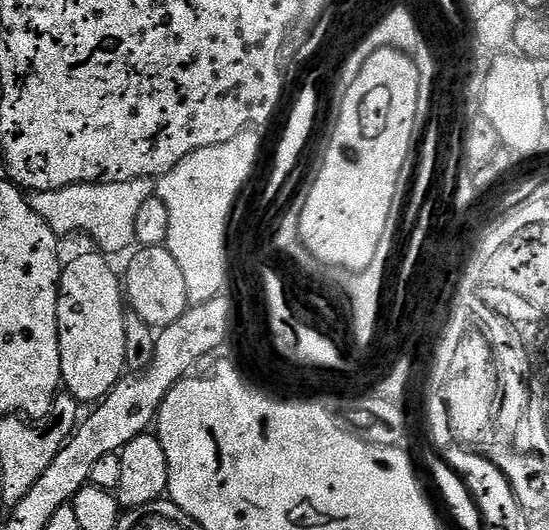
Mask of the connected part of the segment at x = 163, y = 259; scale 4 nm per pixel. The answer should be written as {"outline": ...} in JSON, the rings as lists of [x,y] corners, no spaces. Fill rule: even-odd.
{"outline":[[[144,247],[135,250],[130,264],[124,271],[124,295],[129,310],[134,311],[150,328],[161,329],[172,325],[188,308],[188,285],[184,285],[184,273],[176,265],[176,257],[165,247]]]}

